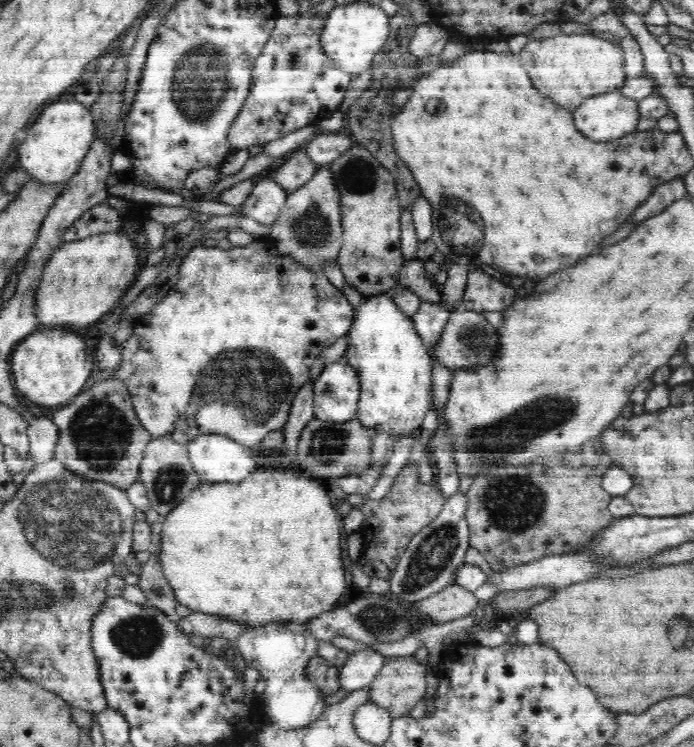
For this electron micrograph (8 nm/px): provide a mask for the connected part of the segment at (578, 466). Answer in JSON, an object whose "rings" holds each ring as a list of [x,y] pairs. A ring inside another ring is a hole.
{"rings":[[[594,438],[587,440],[579,451],[539,456],[534,464],[529,460],[519,465],[489,465],[488,468],[481,468],[466,494],[470,547],[484,555],[493,571],[504,572],[527,566],[546,556],[568,554],[590,546],[611,526],[613,516],[609,513],[608,505],[613,497],[605,492],[601,480],[611,470],[612,464],[612,456]]]}

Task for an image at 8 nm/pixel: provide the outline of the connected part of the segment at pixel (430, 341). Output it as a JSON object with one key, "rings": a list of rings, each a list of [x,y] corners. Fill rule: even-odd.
{"rings":[[[420,302],[418,310],[411,316],[417,333],[424,340],[427,352],[433,352],[434,346],[440,342],[444,326],[450,318],[450,313],[439,304]]]}

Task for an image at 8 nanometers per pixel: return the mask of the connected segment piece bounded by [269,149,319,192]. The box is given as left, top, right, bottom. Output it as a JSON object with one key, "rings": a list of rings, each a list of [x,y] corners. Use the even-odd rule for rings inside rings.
{"rings":[[[299,149],[294,150],[288,160],[269,176],[288,192],[294,192],[304,186],[318,168],[319,165],[312,162],[307,152]]]}

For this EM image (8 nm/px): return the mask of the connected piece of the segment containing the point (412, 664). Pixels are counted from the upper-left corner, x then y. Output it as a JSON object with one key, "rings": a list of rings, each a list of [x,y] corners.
{"rings":[[[414,655],[388,657],[388,662],[382,664],[380,672],[368,687],[370,701],[384,708],[392,719],[409,715],[417,702],[426,698],[426,674],[429,671],[430,668],[416,661]]]}

